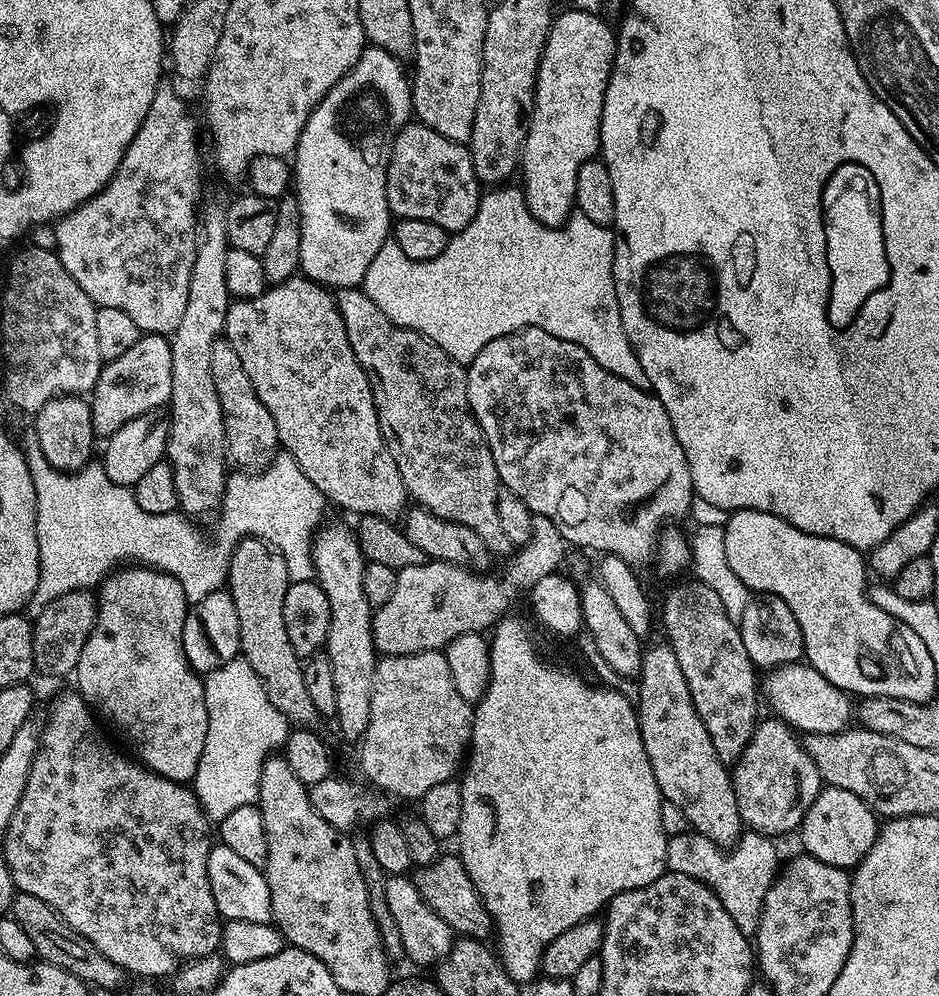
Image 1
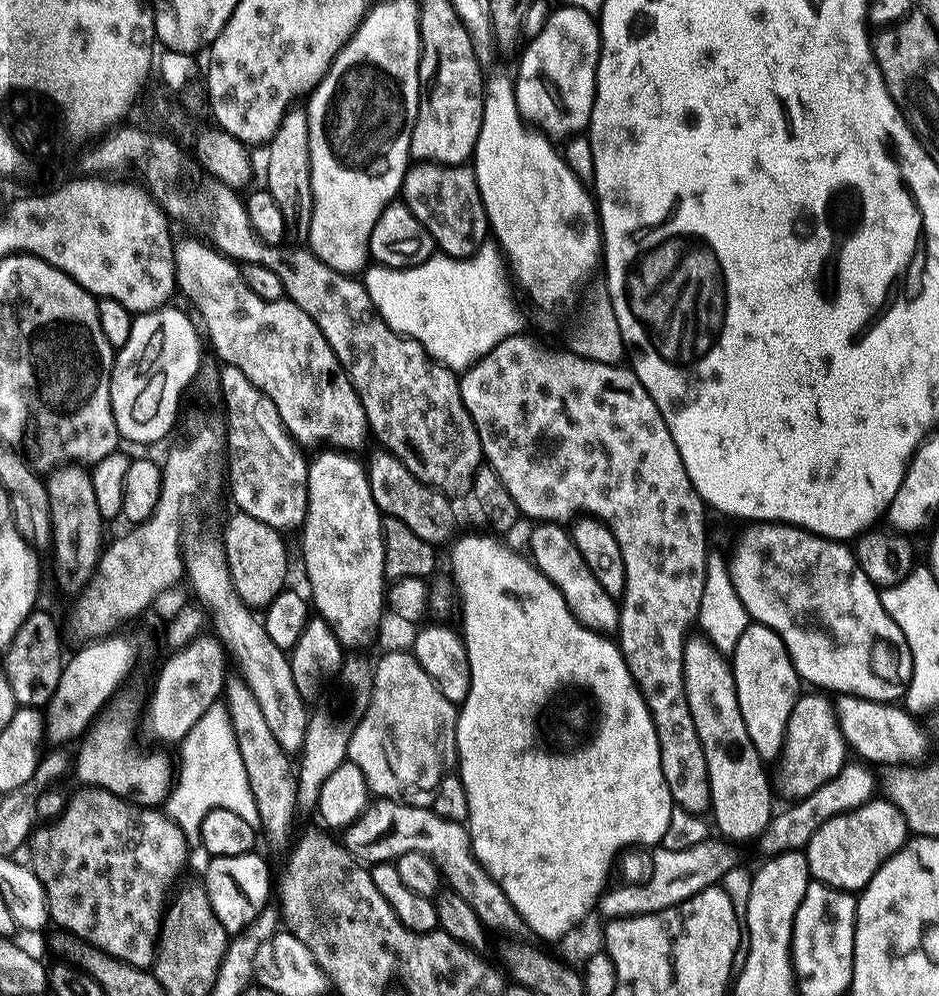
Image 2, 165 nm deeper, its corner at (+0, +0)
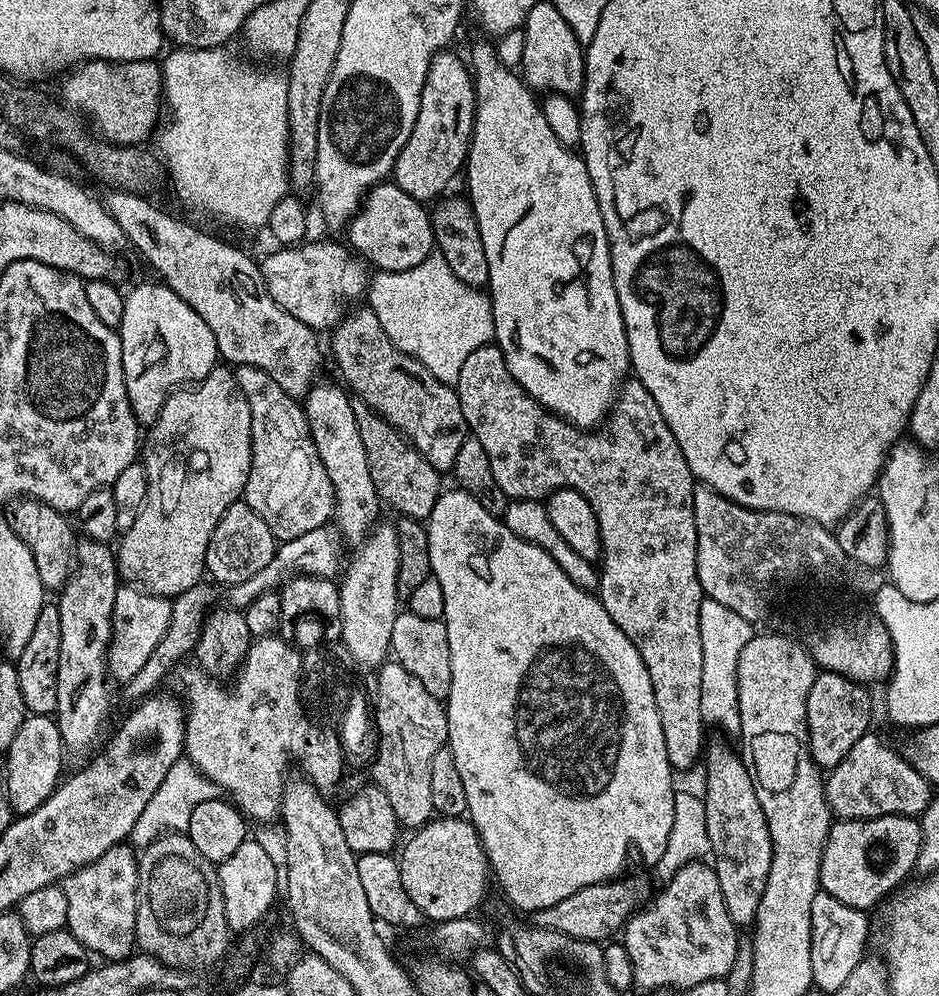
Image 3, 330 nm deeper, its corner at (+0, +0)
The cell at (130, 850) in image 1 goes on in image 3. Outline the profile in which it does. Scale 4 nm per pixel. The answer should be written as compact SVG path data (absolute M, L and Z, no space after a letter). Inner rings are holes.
M127 843L115 844L102 858L98 858L93 864L82 866L76 872L71 872L64 881L62 887L66 894L66 918L68 919L68 931L82 942L82 946L89 953L96 952L108 962L124 960L133 955L136 943L136 911L140 901L140 866L137 853Z

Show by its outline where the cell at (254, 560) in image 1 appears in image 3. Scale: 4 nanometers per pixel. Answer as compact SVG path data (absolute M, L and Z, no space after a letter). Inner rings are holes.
M237 502L230 505L222 518L218 518L218 526L214 526L214 534L210 534L210 546L206 546L204 567L217 585L231 586L246 582L274 558L277 545L278 541L270 526L266 526L266 522L262 522L262 518L258 518L258 514L254 514L248 504Z

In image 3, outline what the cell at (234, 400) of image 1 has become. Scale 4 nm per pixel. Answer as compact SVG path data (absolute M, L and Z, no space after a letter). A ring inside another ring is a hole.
M238 364L234 371L238 386L250 406L252 461L243 503L248 504L266 526L270 526L280 542L327 525L336 511L334 486L330 474L326 474L326 466L322 466L322 458L318 458L301 401L286 394L270 374L262 374L262 370L254 366Z

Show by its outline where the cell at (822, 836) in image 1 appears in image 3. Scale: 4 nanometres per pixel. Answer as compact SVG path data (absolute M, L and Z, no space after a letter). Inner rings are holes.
M911 816L836 820L822 850L820 887L826 894L838 898L838 902L846 902L846 906L869 910L880 899L891 897L914 872L921 842L919 819Z

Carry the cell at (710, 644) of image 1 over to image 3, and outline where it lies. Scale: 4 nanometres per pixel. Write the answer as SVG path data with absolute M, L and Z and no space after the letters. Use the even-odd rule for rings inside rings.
M728 744L709 745L706 750L704 760L704 792L702 791L702 799L706 806L706 830L710 834L710 846L712 847L711 855L716 856L714 859L714 867L718 874L718 886L722 886L722 902L726 902L726 914L730 914L730 922L736 924L737 929L744 930L749 926L755 925L756 915L758 914L758 906L762 902L762 890L766 890L766 878L770 874L770 862L772 861L772 843L770 842L770 830L766 826L766 814L762 814L762 805L758 802L758 794L754 794L754 782L752 781L752 773L748 767L744 765L744 757L739 751L734 750Z

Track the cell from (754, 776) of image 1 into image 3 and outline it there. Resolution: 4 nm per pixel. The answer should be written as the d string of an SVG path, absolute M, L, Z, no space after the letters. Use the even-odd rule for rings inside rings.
M821 671L810 686L810 698L806 698L806 722L808 745L812 761L821 770L831 770L850 754L854 742L870 730L872 720L872 696L867 687L846 678L842 674Z

